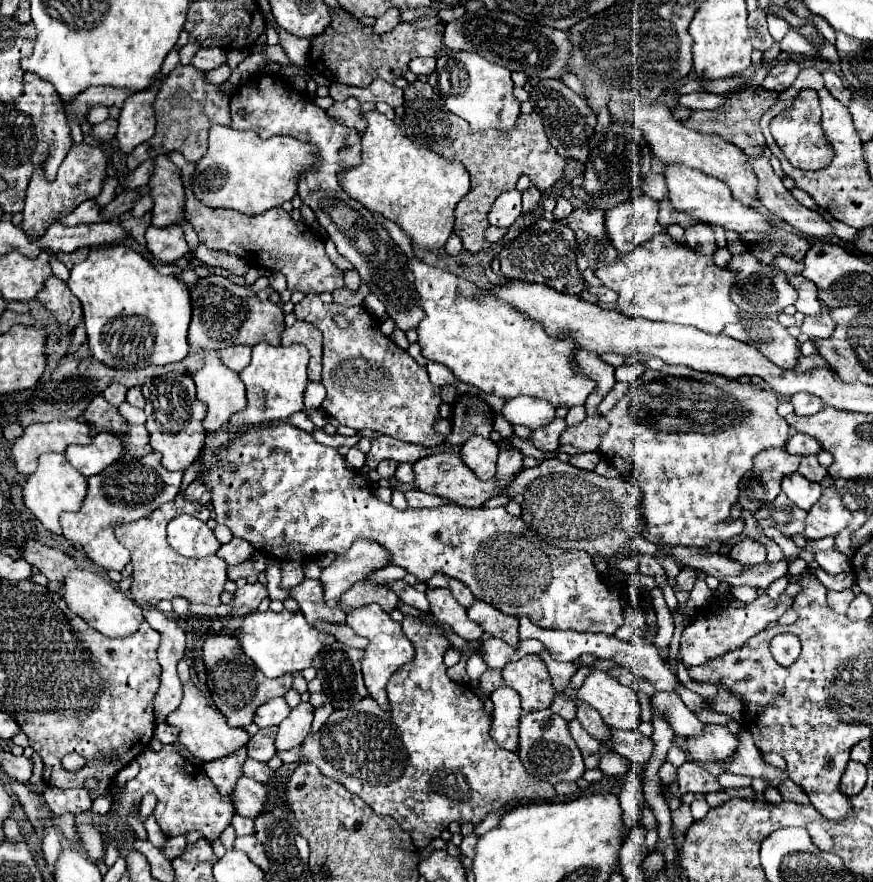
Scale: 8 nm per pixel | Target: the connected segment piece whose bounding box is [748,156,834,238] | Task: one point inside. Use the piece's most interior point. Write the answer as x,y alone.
774,196

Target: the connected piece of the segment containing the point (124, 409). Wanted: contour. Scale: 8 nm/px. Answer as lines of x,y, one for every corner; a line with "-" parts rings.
124,402
124,404
120,406
120,414
122,414
130,424
144,424
144,422
146,422
146,414
144,414
140,408
130,406
128,402

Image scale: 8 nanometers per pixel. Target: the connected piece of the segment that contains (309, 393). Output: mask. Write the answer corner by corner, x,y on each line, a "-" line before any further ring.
310,382
308,388
306,388
306,394
304,394
304,404
308,410
318,410
320,404
324,400
324,386
322,384
316,384
316,382

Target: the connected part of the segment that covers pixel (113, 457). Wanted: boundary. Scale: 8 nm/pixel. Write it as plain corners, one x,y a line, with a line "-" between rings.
102,432
102,434
94,436
94,440
92,440
92,444
88,444
88,448
80,448
80,446
68,448
66,458
84,476
94,476
94,474
100,474
106,466
118,462
122,452
124,452
122,440
116,434

